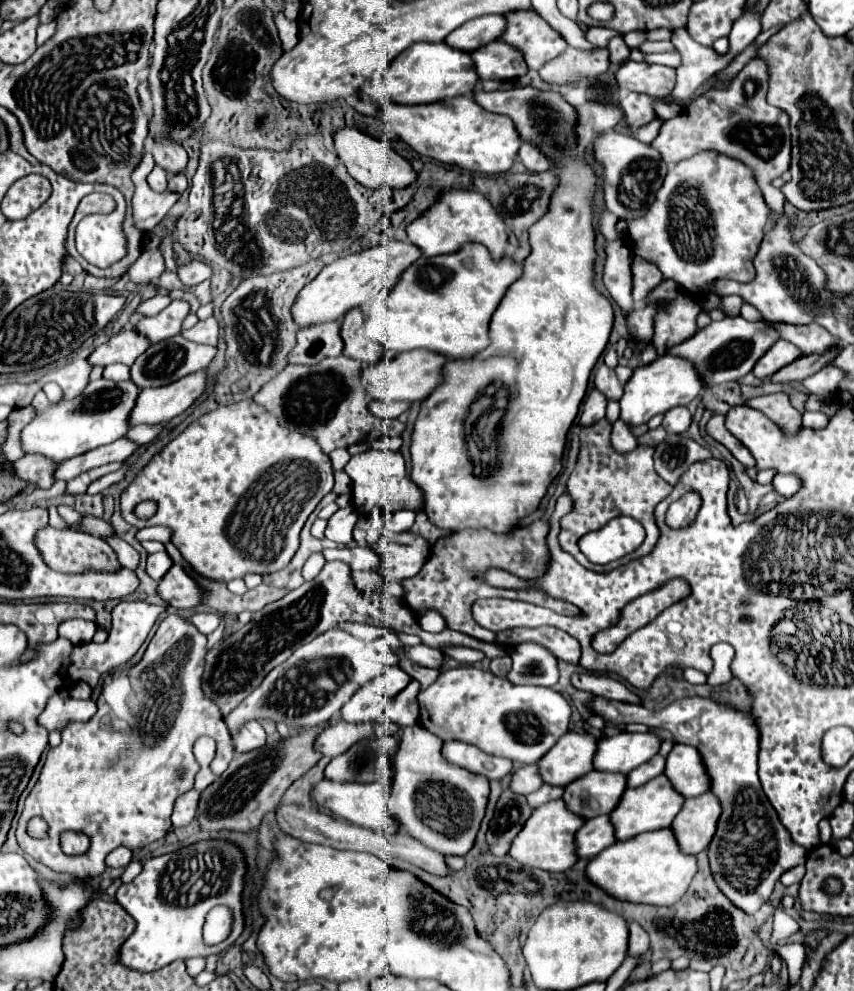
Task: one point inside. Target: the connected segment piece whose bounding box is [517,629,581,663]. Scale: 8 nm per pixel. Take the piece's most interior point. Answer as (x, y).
(563, 646)

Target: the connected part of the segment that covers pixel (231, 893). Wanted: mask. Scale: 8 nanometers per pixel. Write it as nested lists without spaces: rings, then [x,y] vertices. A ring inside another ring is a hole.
[[[225,839],[197,841],[179,851],[145,861],[143,871],[131,883],[123,883],[115,895],[119,905],[137,921],[135,933],[121,945],[121,963],[139,971],[157,971],[175,959],[209,957],[225,951],[241,935],[245,925],[242,903],[245,873],[247,863],[241,847]],[[215,905],[231,907],[235,925],[221,945],[207,947],[203,945],[201,929],[205,915]]]

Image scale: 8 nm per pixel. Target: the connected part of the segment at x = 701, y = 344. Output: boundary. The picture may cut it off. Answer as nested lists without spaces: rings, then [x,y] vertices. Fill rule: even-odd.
[[[727,317],[721,321],[709,323],[705,329],[697,331],[691,339],[681,343],[679,347],[671,347],[669,355],[693,359],[693,365],[699,369],[699,375],[707,385],[717,385],[723,381],[737,381],[751,373],[757,359],[765,355],[765,351],[779,341],[779,333],[767,325],[765,321],[745,321],[743,317]]]

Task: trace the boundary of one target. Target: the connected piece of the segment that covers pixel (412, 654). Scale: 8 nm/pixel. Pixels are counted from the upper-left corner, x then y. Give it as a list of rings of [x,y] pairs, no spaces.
[[[417,645],[417,647],[407,647],[405,649],[407,657],[415,663],[421,663],[425,667],[431,667],[431,669],[441,669],[443,665],[443,653],[439,649],[433,649],[433,647],[427,647],[427,645]]]

